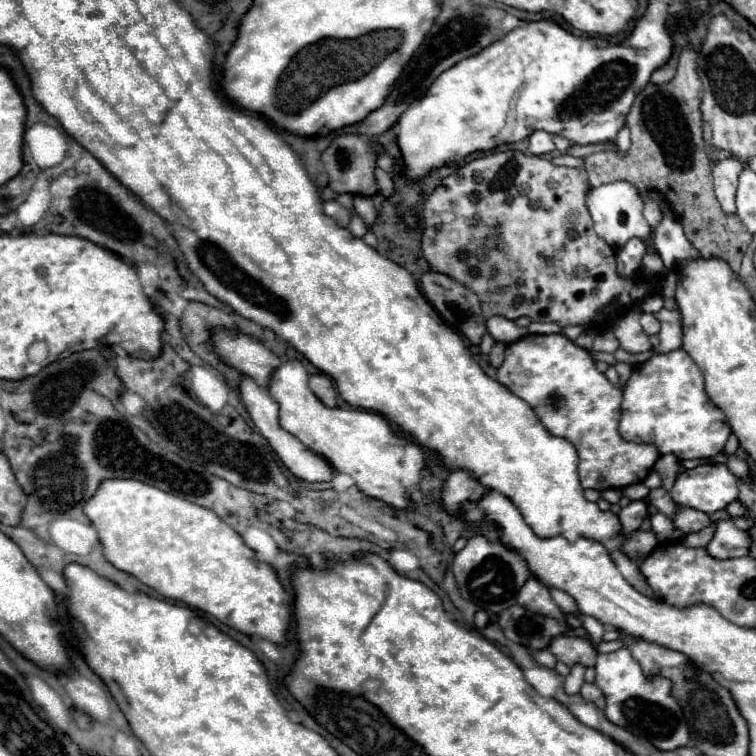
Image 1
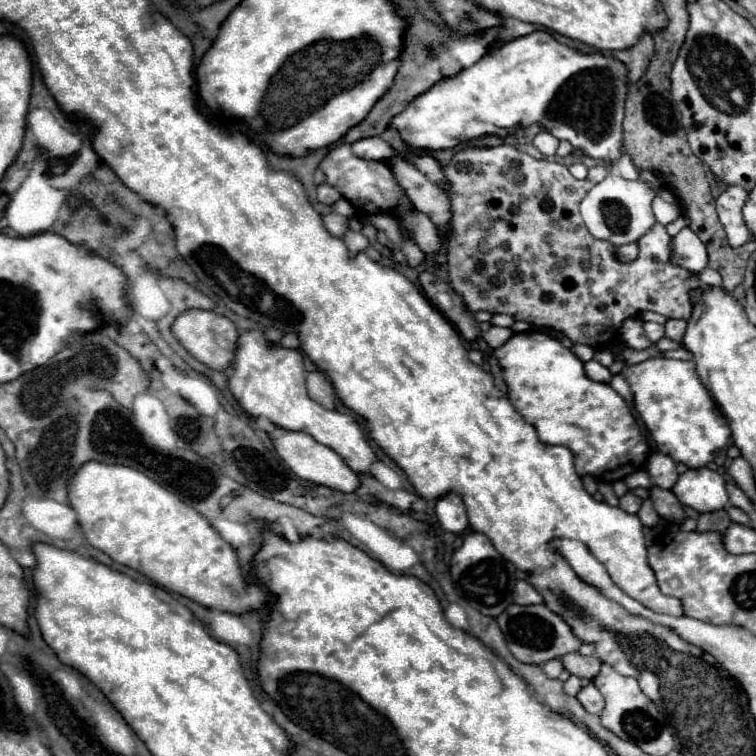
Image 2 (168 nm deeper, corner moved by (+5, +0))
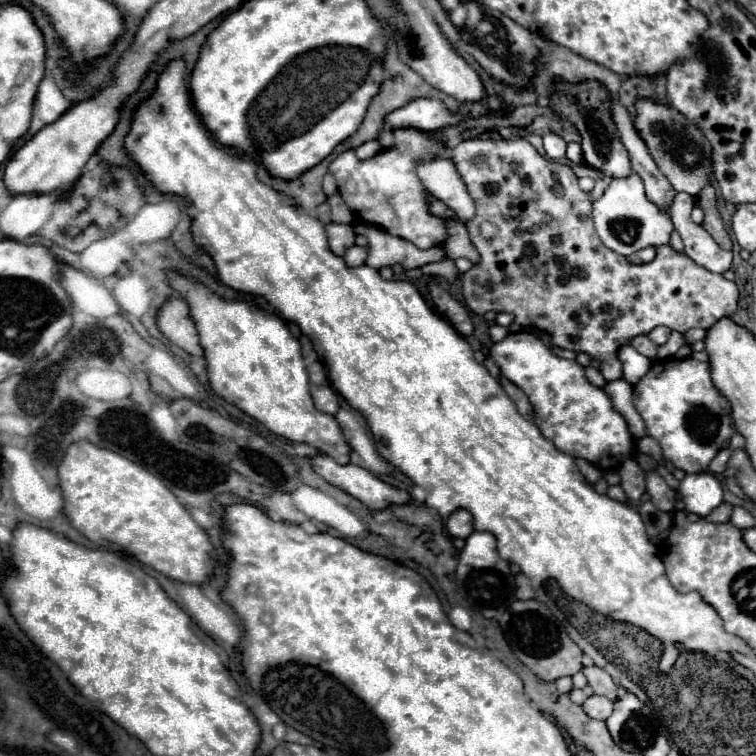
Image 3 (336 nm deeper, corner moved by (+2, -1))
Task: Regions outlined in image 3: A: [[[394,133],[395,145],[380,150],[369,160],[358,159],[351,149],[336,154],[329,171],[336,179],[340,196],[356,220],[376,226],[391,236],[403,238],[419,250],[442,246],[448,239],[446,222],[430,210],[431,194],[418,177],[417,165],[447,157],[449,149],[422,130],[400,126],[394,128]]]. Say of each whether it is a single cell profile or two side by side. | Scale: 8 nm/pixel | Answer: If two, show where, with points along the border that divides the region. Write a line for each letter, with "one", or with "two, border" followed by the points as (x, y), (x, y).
A: one

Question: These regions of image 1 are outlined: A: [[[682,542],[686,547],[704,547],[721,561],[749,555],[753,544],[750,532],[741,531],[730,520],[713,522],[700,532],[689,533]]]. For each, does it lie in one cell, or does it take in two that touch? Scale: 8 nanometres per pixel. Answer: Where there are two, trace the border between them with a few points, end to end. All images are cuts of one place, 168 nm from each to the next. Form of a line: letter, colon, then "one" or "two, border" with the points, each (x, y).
A: two, border (715, 522), (715, 531), (704, 547)

